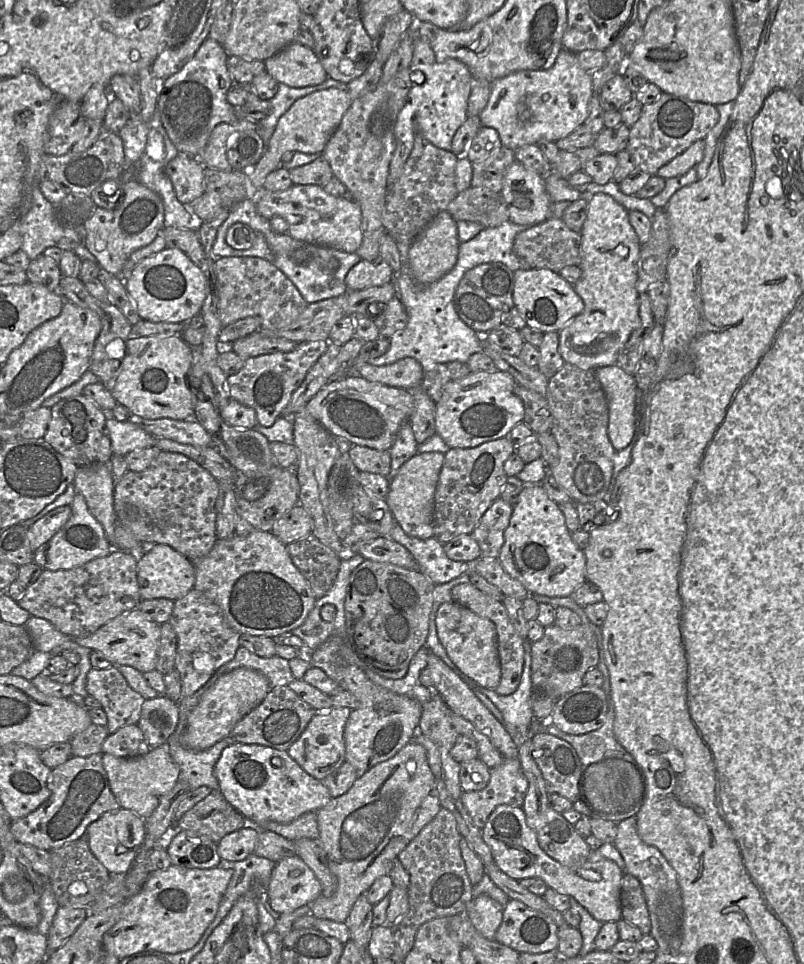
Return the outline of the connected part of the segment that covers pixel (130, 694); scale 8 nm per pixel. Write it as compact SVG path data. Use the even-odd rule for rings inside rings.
M118 666L92 667L87 674L86 690L104 710L109 734L139 722L145 699L130 687Z

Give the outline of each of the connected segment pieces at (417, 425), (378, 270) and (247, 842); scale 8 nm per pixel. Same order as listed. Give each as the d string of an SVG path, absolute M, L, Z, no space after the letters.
M419 386L415 389L406 389L412 390L414 408L412 414L409 418L415 440L418 444L422 444L427 441L430 437L436 434L435 429L435 411L436 403L429 397L429 395Z
M379 257L375 261L361 259L353 266L346 277L349 291L359 291L373 286L382 286L394 280L391 266Z
M244 827L223 837L218 843L218 854L223 861L242 861L254 853L259 830Z

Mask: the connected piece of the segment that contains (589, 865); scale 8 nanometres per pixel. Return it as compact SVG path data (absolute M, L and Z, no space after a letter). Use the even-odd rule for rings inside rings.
M499 805L489 815L487 822L481 830L485 843L490 847L493 859L497 866L510 877L521 880L524 878L540 878L548 887L575 898L596 920L600 922L617 922L621 918L620 891L624 871L612 860L598 861L584 860L572 866L566 866L548 856L540 847L536 833L527 822L521 807Z

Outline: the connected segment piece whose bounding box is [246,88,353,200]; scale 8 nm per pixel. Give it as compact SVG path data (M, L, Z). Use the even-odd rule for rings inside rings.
M327 88L297 99L278 120L261 159L247 171L248 197L246 199L256 200L263 190L265 178L280 166L281 157L286 152L299 151L307 154L322 154L352 101L349 92L339 88Z

